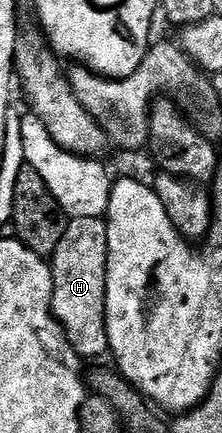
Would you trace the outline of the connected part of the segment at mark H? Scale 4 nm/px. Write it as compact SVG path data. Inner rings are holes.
M96 215L77 217L68 223L65 238L61 238L61 246L57 246L54 256L50 257L51 277L53 278L53 302L51 309L55 311L55 319L63 327L63 333L75 347L80 357L99 356L108 351L107 346L107 251L109 250L109 234L106 219Z

